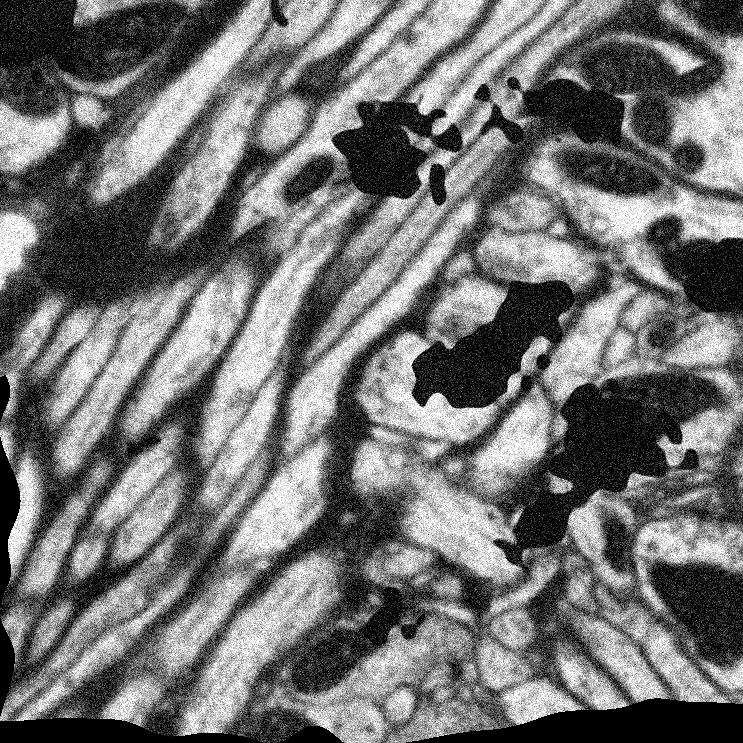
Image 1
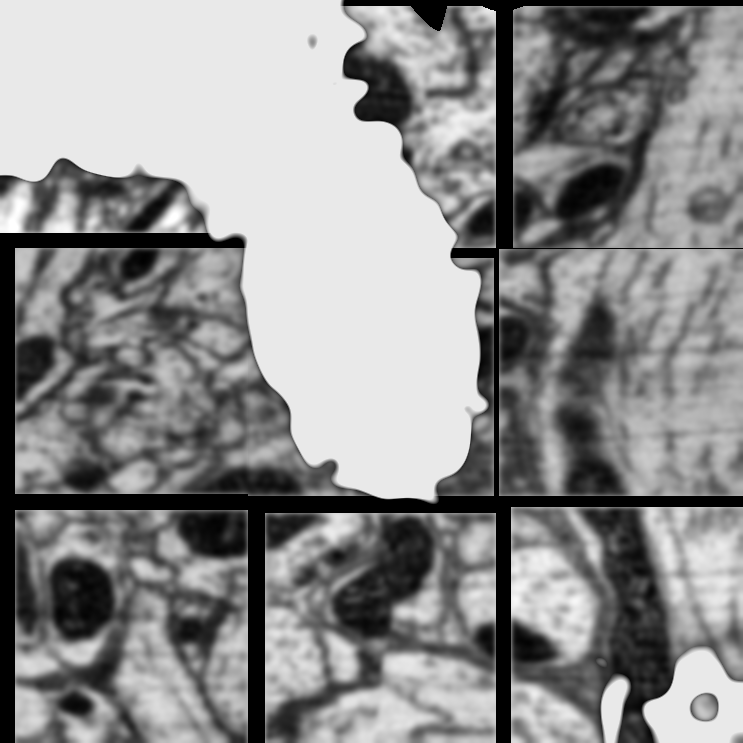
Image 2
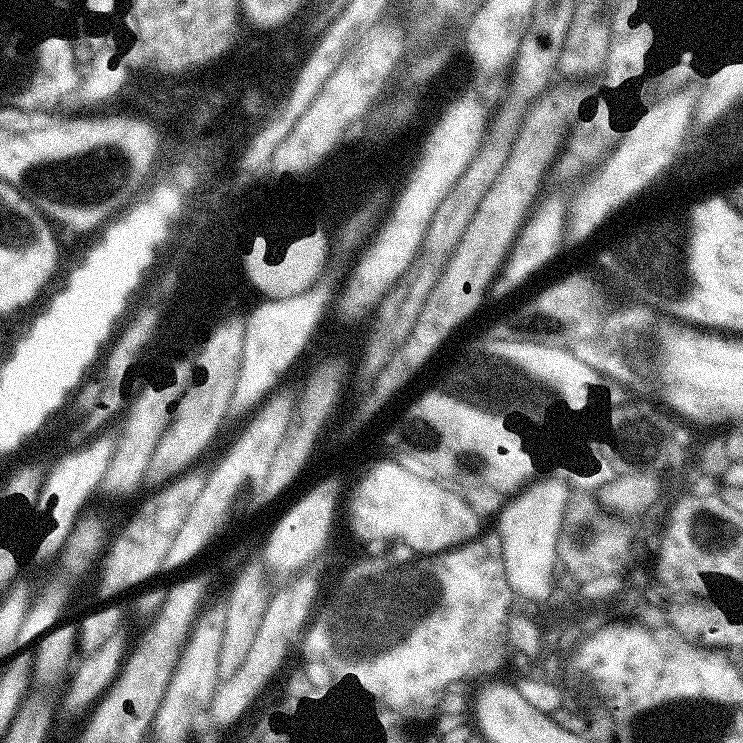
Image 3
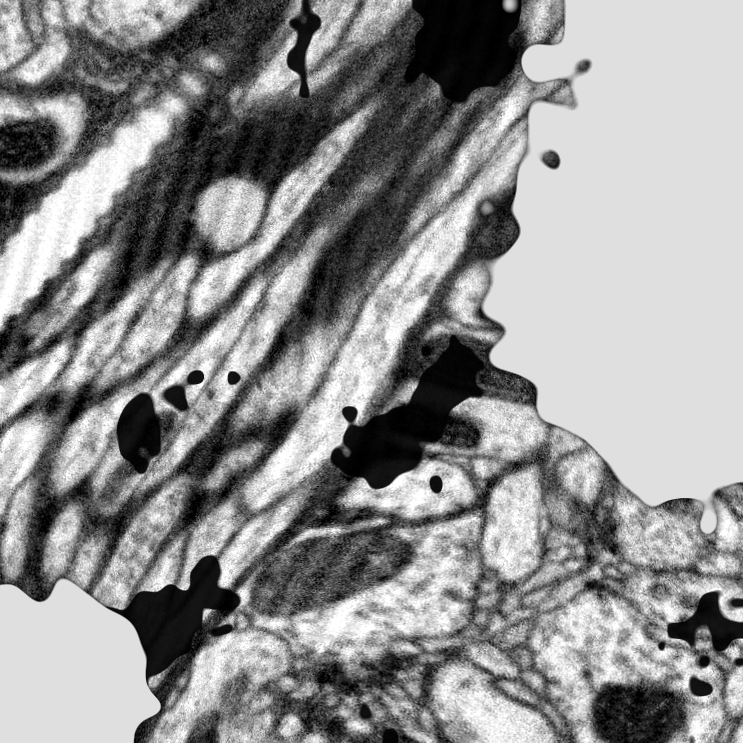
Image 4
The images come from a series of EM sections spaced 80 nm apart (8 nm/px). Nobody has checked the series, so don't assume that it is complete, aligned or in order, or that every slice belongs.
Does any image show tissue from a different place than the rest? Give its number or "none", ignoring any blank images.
2

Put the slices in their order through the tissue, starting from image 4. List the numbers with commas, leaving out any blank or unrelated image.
4, 3, 1

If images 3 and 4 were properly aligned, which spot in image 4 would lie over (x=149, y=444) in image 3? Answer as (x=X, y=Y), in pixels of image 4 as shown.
(x=74, y=379)

